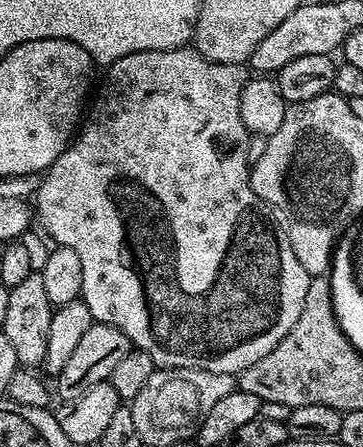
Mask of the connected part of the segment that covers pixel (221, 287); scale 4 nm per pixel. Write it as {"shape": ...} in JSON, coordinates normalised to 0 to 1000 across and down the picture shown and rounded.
{"shape":[[[512,101],[457,114],[350,119],[350,128],[328,128],[328,136],[298,143],[292,159],[300,161],[278,197],[275,186],[264,197],[207,309],[113,391],[96,438],[99,497],[102,490],[113,497],[116,512],[149,535],[143,541],[154,550],[196,557],[218,573],[229,591],[220,671],[240,682],[256,720],[292,723],[336,740],[358,770],[375,783],[405,790],[435,823],[523,821],[661,841],[664,832],[702,817],[702,808],[736,799],[736,790],[747,790],[747,781],[758,781],[758,772],[802,745],[813,718],[824,718],[824,700],[835,700],[835,673],[846,673],[846,638],[857,622],[846,602],[824,593],[824,575],[813,575],[802,539],[758,497],[744,465],[686,412],[691,367],[680,351],[680,315],[689,300],[669,280],[669,262],[658,262],[658,217],[669,190],[691,174],[689,152],[669,141],[595,141]]]}

